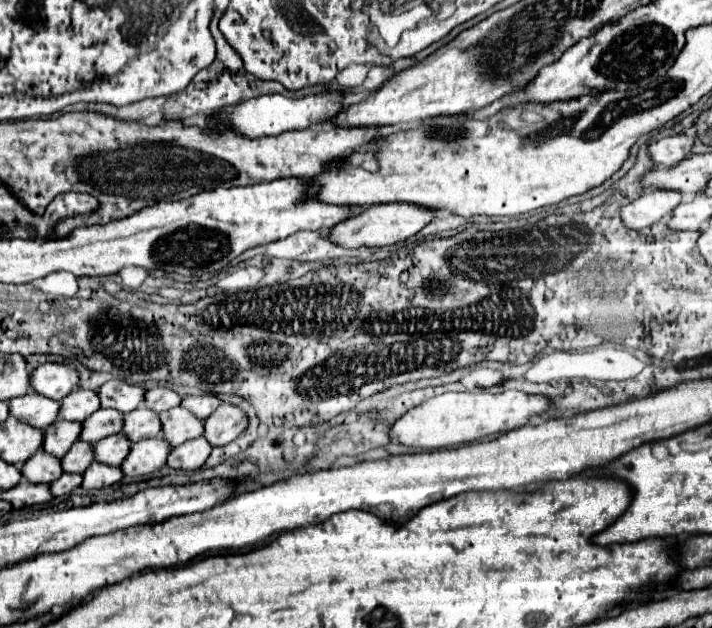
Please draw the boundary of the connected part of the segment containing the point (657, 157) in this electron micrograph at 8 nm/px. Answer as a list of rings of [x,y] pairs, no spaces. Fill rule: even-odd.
[[[672,135],[672,137],[664,137],[660,141],[650,143],[648,151],[650,157],[654,159],[656,165],[660,167],[674,167],[676,163],[680,163],[680,159],[686,159],[694,147],[694,139],[692,135]]]

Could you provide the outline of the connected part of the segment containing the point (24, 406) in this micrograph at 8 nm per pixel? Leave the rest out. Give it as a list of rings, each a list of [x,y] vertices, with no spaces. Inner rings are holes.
[[[26,393],[26,395],[10,401],[10,413],[28,425],[46,429],[56,421],[56,417],[60,413],[60,403],[56,403],[44,395]]]

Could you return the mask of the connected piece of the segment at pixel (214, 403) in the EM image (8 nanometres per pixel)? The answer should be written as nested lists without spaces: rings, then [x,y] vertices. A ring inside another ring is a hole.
[[[204,393],[204,395],[188,395],[182,401],[182,407],[192,411],[194,415],[198,415],[200,419],[206,419],[208,415],[212,415],[212,411],[216,411],[216,407],[220,407],[220,397],[212,395],[212,393]]]

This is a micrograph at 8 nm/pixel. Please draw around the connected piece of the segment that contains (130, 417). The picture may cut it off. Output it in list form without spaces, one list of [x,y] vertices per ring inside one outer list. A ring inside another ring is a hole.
[[[138,407],[124,415],[124,433],[130,441],[142,441],[160,435],[160,415],[148,411],[146,407]]]

